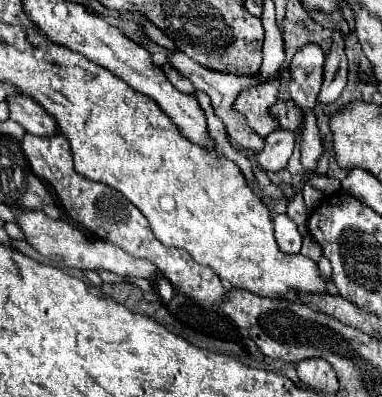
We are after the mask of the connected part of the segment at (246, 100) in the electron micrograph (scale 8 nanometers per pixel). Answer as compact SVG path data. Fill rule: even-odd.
M267 82L261 86L251 86L239 92L233 102L233 110L243 114L247 124L261 136L267 136L277 128L273 118L269 116L271 108L271 88L279 88L277 82Z

